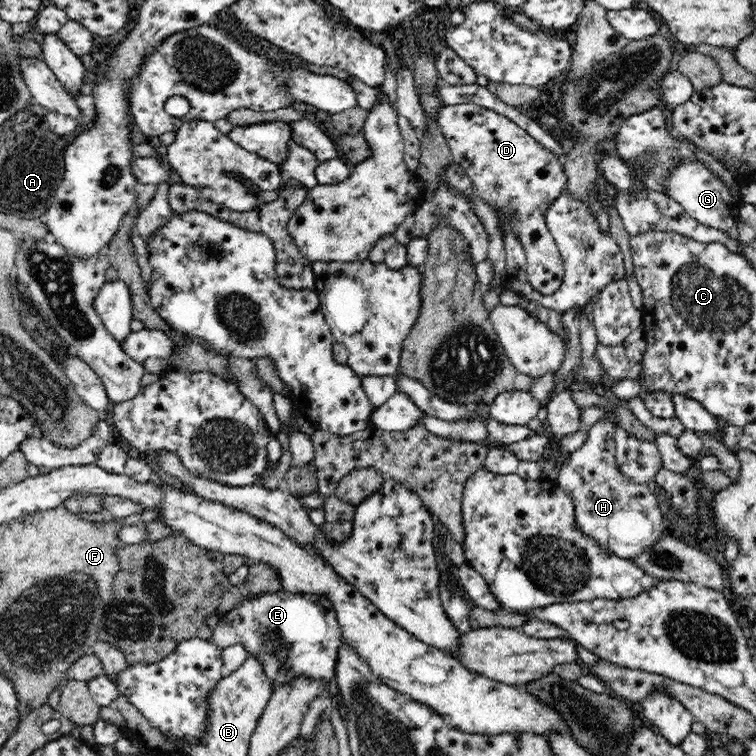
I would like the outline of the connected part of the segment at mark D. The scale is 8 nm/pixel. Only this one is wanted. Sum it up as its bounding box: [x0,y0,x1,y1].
[435,103,567,295]

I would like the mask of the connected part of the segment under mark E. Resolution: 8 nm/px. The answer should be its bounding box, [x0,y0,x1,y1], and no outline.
[211,589,343,688]

